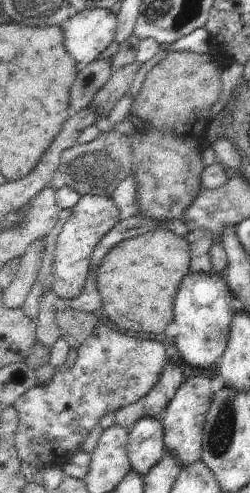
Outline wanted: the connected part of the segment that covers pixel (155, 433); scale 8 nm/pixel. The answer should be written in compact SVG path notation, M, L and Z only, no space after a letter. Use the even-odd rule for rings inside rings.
M145 417L131 429L127 439L127 456L131 469L146 477L165 453L162 420Z

